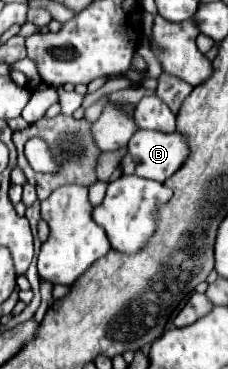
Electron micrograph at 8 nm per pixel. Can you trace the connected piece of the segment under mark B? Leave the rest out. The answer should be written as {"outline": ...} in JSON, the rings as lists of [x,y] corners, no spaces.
{"outline":[[[138,129],[132,139],[128,141],[128,153],[124,155],[124,175],[140,175],[146,179],[156,179],[156,181],[166,181],[172,177],[188,159],[190,155],[190,143],[188,135],[180,131],[172,133],[160,133],[160,131],[150,131],[150,129]]]}

